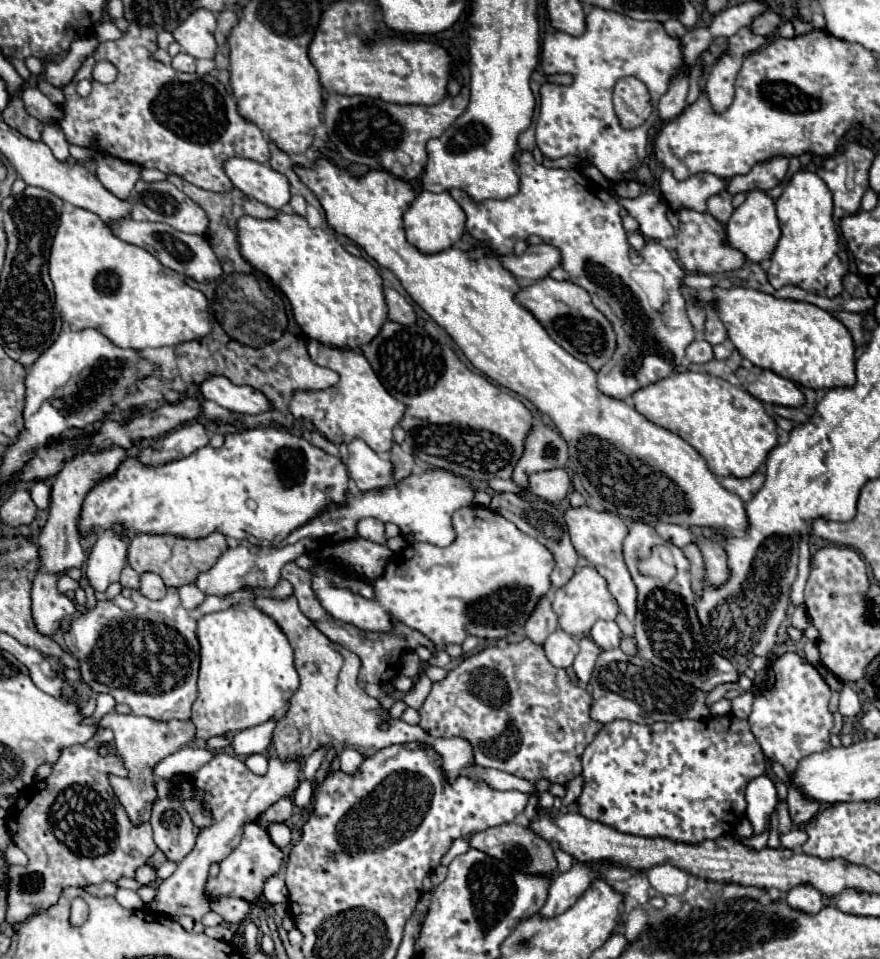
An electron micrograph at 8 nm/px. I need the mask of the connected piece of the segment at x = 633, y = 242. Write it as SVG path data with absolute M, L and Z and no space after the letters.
M632 232L632 234L628 236L628 242L630 242L630 246L632 246L632 260L638 262L638 260L640 260L638 250L644 246L644 238L642 238L642 234L640 234L640 232Z

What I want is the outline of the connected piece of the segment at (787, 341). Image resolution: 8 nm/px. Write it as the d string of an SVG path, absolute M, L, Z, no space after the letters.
M712 288L712 310L722 320L728 340L740 356L762 370L794 380L806 388L848 388L854 384L854 342L846 326L830 312L794 300L774 298L756 288Z

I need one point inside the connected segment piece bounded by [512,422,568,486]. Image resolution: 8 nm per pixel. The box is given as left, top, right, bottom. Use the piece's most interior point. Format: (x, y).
(544, 448)

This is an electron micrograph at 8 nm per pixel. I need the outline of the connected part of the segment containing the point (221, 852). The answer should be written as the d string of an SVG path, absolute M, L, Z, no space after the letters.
M220 752L210 764L202 766L194 772L194 786L196 786L196 800L204 804L204 810L210 812L212 824L202 828L196 836L196 846L192 852L178 864L176 872L166 878L158 886L158 896L154 902L148 904L150 910L166 914L170 918L178 918L182 914L200 920L206 912L210 912L210 900L204 890L208 880L208 870L212 864L222 862L242 840L242 826L246 822L258 820L258 816L278 802L282 796L292 794L298 786L298 774L302 770L302 762L282 762L278 758L270 760L270 768L266 776L252 774L246 764L238 756L230 756Z

